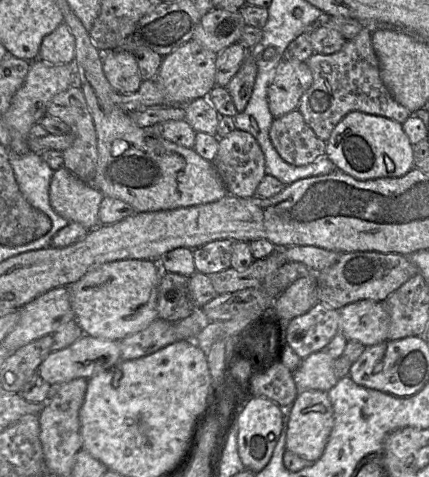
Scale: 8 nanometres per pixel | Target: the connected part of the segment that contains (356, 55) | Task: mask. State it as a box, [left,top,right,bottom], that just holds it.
[297,27,411,142]

